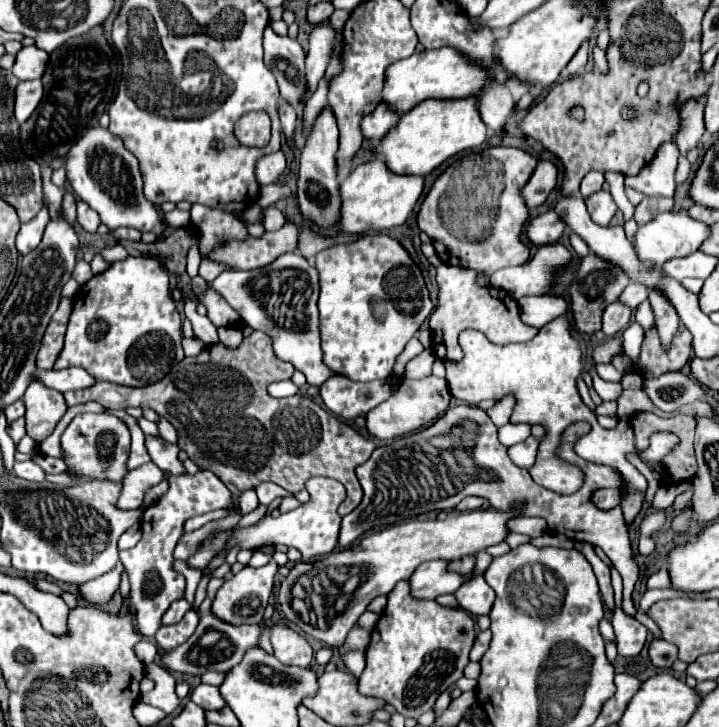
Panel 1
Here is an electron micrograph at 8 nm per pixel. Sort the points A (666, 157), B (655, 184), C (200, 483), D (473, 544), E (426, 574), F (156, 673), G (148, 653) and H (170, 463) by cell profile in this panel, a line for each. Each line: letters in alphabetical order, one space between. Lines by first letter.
A B
C
D
E
F
G
H

